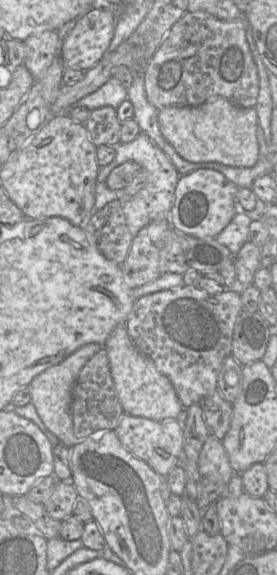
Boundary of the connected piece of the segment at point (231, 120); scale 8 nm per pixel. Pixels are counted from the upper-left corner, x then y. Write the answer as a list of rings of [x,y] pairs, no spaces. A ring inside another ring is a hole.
[[[217,95],[197,106],[169,106],[160,109],[158,121],[163,136],[187,161],[252,167],[259,160],[258,115],[254,107],[241,107]]]

